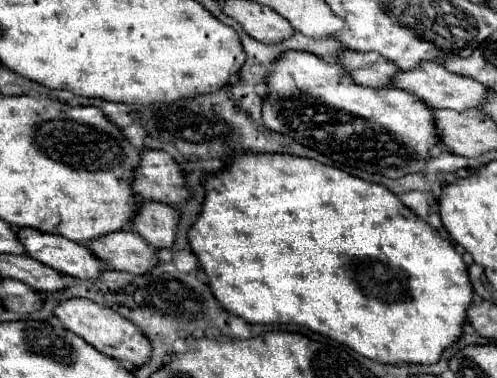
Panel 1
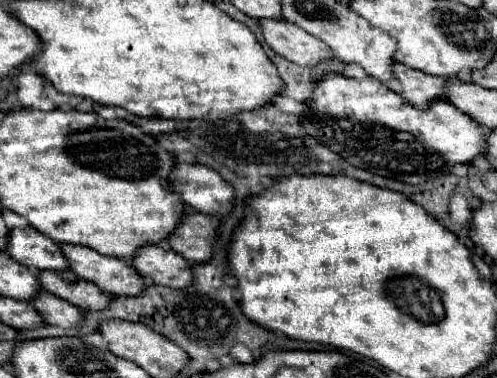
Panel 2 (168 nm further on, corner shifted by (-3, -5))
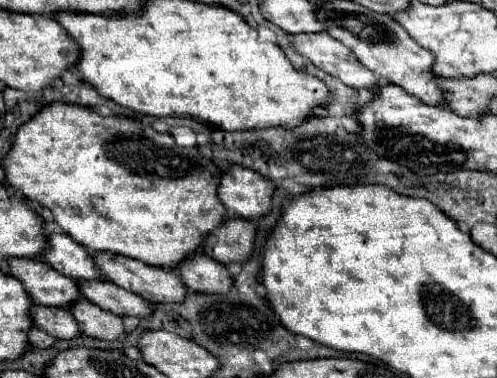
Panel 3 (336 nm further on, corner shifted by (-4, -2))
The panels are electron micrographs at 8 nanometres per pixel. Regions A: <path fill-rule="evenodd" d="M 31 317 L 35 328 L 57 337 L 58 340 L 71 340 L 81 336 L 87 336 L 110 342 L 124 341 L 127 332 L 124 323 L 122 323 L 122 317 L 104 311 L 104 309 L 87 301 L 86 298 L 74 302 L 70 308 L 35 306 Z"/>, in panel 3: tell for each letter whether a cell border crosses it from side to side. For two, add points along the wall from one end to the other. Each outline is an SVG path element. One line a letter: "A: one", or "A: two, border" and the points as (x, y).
A: two, border (69, 308), (68, 310), (83, 335)

